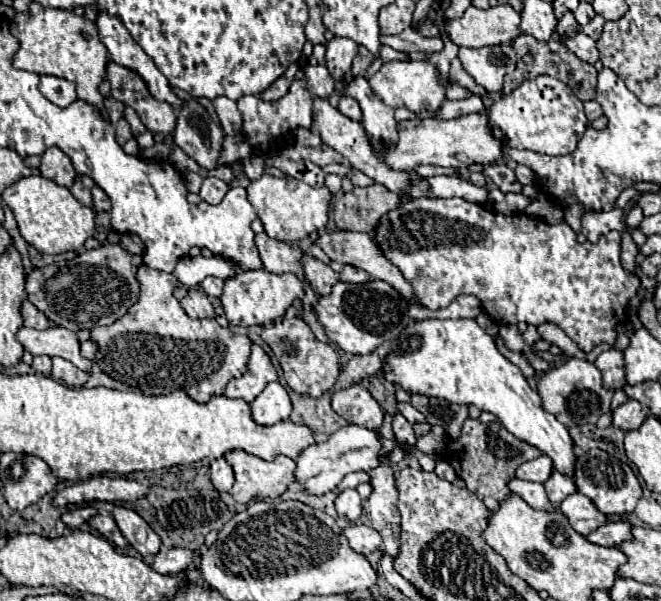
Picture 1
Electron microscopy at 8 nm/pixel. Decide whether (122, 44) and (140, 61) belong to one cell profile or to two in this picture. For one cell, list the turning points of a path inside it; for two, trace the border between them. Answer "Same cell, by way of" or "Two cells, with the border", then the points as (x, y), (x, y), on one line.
Same cell, by way of (135, 50)

